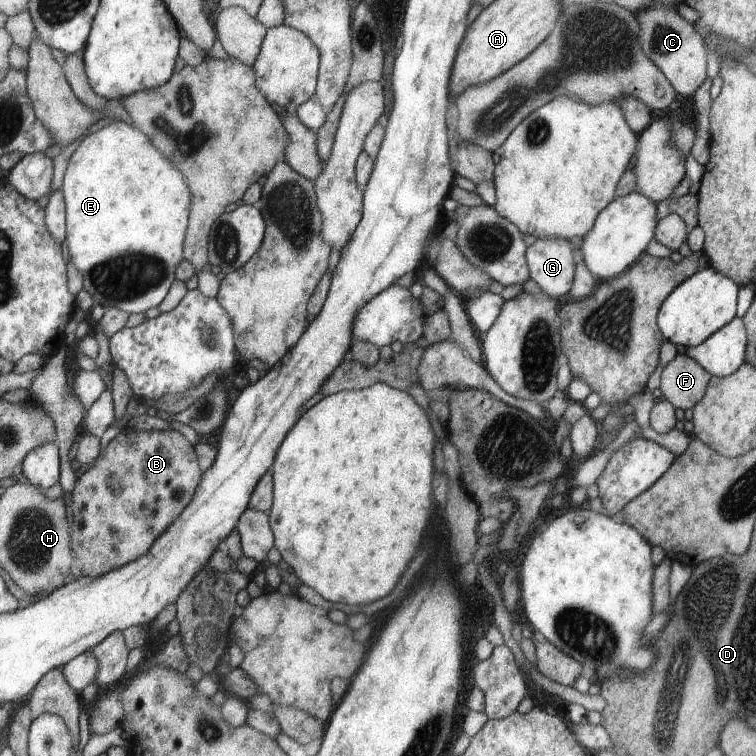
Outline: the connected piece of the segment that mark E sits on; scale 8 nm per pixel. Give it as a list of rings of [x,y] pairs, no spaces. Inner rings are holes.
[[[124,121],[112,122],[86,137],[73,153],[62,186],[69,210],[67,240],[72,259],[85,274],[85,288],[94,295],[97,306],[116,307],[129,315],[145,313],[166,298],[176,278],[178,263],[184,259],[193,195],[184,174],[168,158],[145,132]]]

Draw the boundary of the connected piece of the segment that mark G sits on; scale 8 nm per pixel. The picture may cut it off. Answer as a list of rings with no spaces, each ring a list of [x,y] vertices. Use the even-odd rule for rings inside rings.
[[[538,239],[527,248],[525,255],[529,266],[529,277],[540,286],[544,293],[554,299],[564,299],[572,288],[575,275],[572,249],[575,246],[575,242],[566,239]]]

